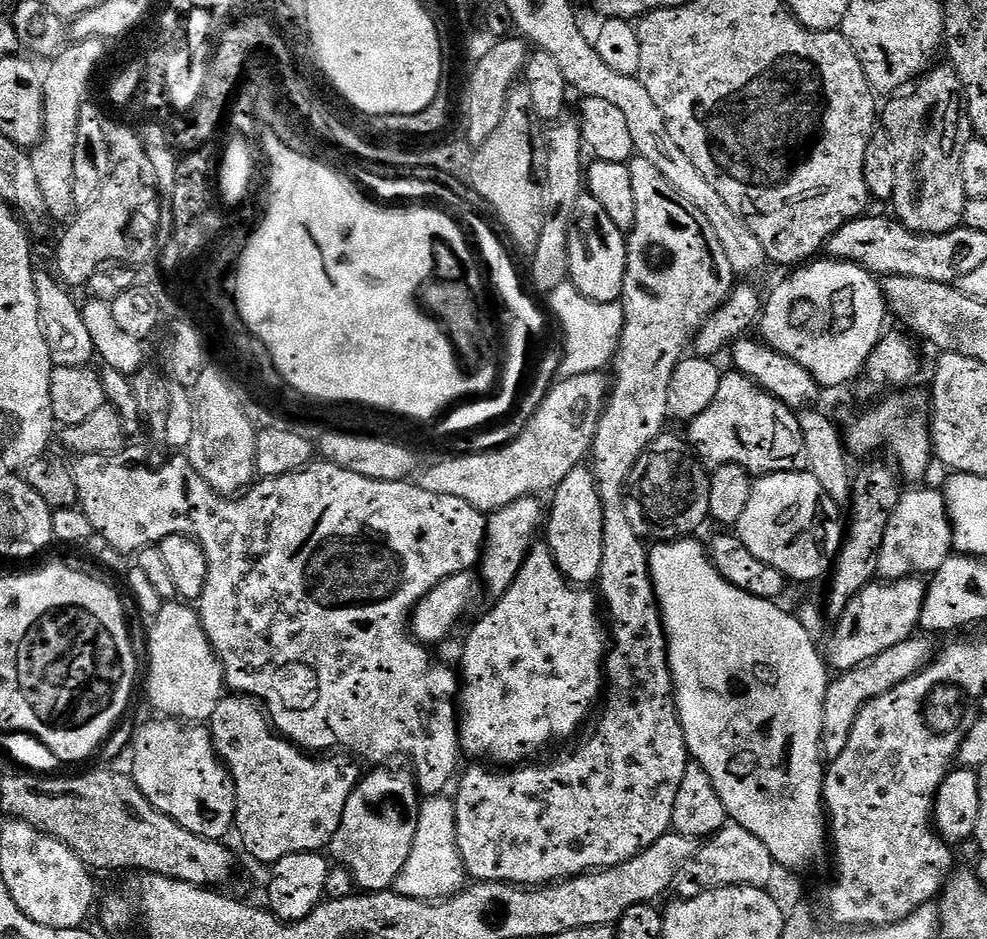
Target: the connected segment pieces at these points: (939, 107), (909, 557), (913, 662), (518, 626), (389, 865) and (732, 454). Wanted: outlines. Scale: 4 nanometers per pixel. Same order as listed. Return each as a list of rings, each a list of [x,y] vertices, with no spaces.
[[[933,67],[931,70],[925,71],[911,91],[889,99],[892,101],[885,108],[883,105],[882,108],[882,128],[888,133],[892,143],[898,170],[898,179],[894,181],[894,194],[890,201],[891,207],[896,207],[895,219],[899,220],[909,232],[929,236],[952,232],[955,228],[961,227],[964,207],[969,200],[962,186],[960,152],[958,151],[958,145],[961,143],[960,116],[962,120],[960,76],[955,67],[947,67],[936,69]]]
[[[912,486],[901,491],[900,501],[890,514],[890,526],[882,537],[882,550],[878,554],[878,576],[881,581],[924,578],[938,571],[942,562],[953,555],[952,522],[943,491]]]
[[[913,634],[909,640],[898,642],[898,646],[890,646],[890,650],[882,650],[878,658],[866,662],[849,672],[841,672],[829,683],[824,703],[824,721],[822,722],[822,742],[820,747],[829,761],[838,758],[842,750],[850,742],[850,732],[854,730],[854,722],[858,714],[874,698],[894,690],[902,682],[914,678],[932,663],[938,648],[932,645],[933,637],[928,634]]]
[[[536,546],[528,553],[526,562],[518,570],[518,578],[495,601],[496,604],[472,629],[468,632],[468,637],[464,640],[464,653],[460,656],[459,675],[462,677],[462,691],[459,693],[458,700],[462,705],[459,713],[460,721],[460,750],[465,757],[473,756],[473,761],[488,762],[493,760],[496,766],[520,766],[525,762],[531,761],[551,740],[568,740],[584,723],[588,720],[588,715],[592,712],[592,707],[599,705],[602,700],[602,693],[606,688],[606,677],[604,675],[604,662],[606,653],[610,647],[610,636],[606,631],[605,621],[602,619],[602,604],[598,599],[597,593],[588,586],[577,586],[571,584],[558,570],[554,562],[552,553],[547,547]]]
[[[376,766],[372,773],[361,775],[356,788],[346,802],[346,810],[342,810],[342,822],[334,834],[330,845],[331,859],[343,864],[352,871],[356,879],[357,889],[364,892],[387,892],[395,885],[398,874],[402,874],[402,866],[406,866],[406,858],[410,858],[410,850],[414,846],[414,834],[418,830],[418,814],[422,803],[415,775],[395,776],[391,767]]]
[[[735,370],[725,371],[720,378],[718,398],[698,418],[687,425],[686,439],[692,451],[701,461],[709,465],[737,464],[753,474],[771,474],[773,472],[803,472],[808,466],[806,442],[800,429],[799,415],[788,408],[767,390],[757,386],[748,376]]]

